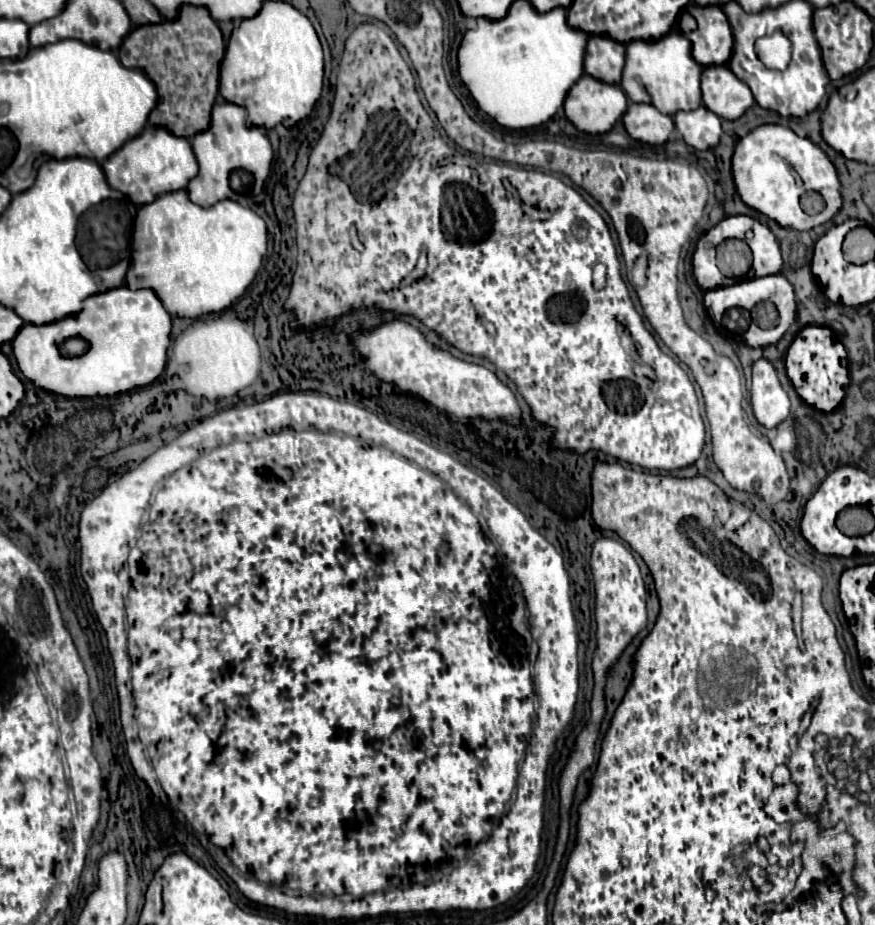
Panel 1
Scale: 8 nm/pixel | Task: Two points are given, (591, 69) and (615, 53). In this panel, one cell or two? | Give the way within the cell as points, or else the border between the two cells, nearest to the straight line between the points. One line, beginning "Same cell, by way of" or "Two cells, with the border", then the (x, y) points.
Same cell, by way of (591, 68)

